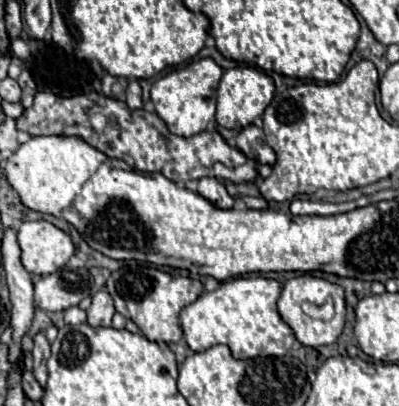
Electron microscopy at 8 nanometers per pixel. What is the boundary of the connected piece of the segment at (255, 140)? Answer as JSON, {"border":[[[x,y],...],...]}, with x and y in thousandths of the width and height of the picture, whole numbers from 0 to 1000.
{"border":[[[639,305],[609,315],[599,330],[594,330],[594,365],[644,394],[649,404],[689,404],[689,374],[684,365],[664,350],[664,330],[654,315],[644,315]]]}

